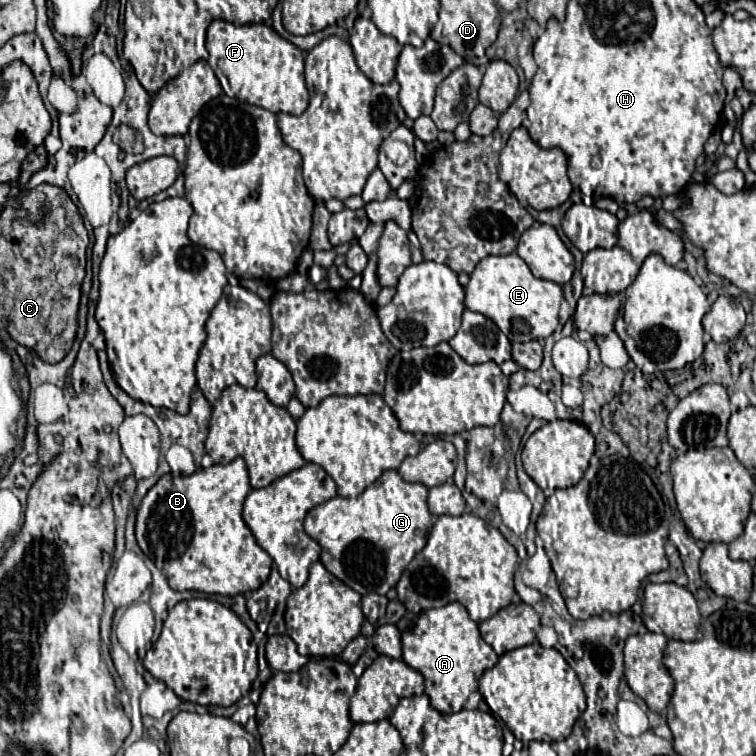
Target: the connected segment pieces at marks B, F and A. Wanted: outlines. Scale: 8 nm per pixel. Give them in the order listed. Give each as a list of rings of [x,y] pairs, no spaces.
[[[235,458],[229,464],[213,464],[211,468],[201,468],[191,476],[165,474],[147,492],[137,510],[137,540],[143,552],[163,552],[163,572],[169,586],[175,590],[199,590],[205,594],[245,594],[253,592],[267,580],[271,572],[271,556],[255,542],[251,530],[241,518],[243,502],[251,492],[249,474],[243,458]]]
[[[213,20],[207,28],[207,63],[213,68],[224,94],[261,106],[271,112],[287,112],[299,116],[309,104],[305,84],[304,53],[267,24],[233,26],[225,20]]]
[[[459,602],[421,612],[415,624],[403,632],[401,642],[403,660],[423,674],[425,694],[431,698],[431,706],[443,714],[459,712],[469,694],[477,690],[479,676],[499,660],[495,650],[481,638],[479,626],[469,618]]]

